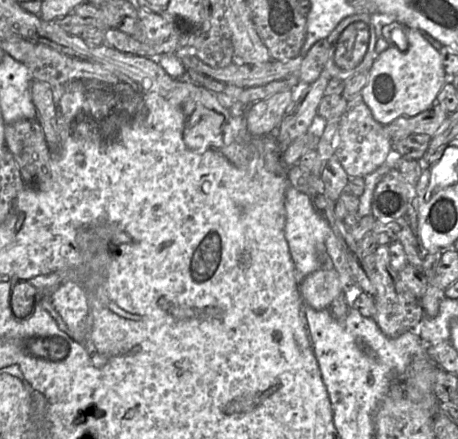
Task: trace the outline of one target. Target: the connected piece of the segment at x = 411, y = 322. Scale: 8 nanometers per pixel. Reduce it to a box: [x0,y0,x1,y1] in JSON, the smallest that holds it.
[374,245,424,338]

